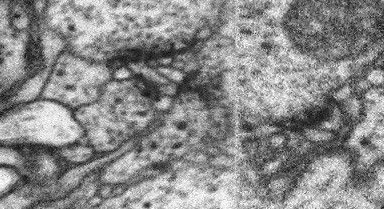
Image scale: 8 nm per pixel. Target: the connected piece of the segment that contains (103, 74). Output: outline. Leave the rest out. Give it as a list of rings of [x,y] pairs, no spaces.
[[[63,50],[55,61],[40,99],[57,101],[72,109],[91,104],[101,98],[101,92],[106,87],[105,84],[113,81],[113,71],[110,60],[108,62],[91,62],[88,58],[81,58],[68,50]]]

